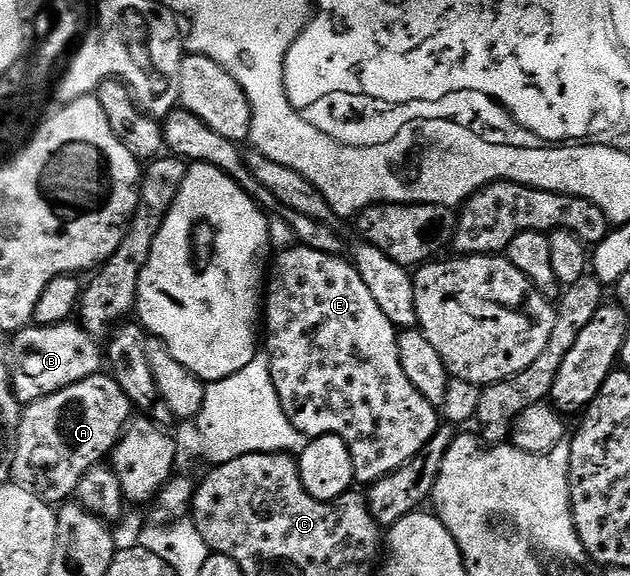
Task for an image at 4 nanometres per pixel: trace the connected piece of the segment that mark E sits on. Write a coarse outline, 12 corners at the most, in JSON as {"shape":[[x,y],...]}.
{"shape":[[291,244],[264,286],[288,420],[355,483],[440,425],[353,261]]}

